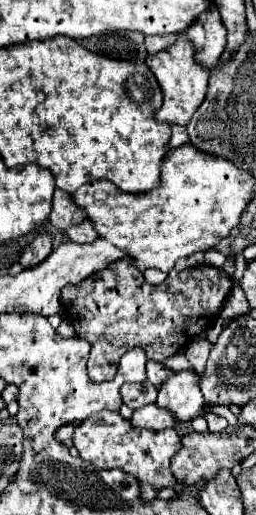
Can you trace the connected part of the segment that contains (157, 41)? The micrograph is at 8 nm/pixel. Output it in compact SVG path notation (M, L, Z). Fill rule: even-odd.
M155 35L145 39L145 47L147 47L147 53L155 53L173 45L173 41L177 41L177 35Z

